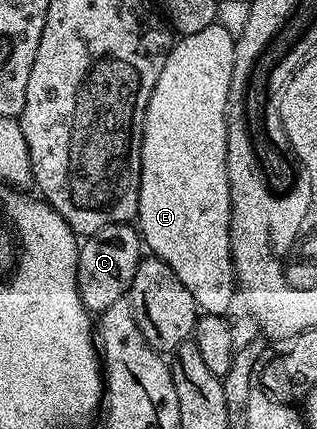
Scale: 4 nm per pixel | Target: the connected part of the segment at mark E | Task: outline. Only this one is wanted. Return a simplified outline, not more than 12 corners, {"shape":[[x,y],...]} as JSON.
{"shape":[[235,36],[170,46],[145,110],[144,246],[206,315],[239,291]]}

